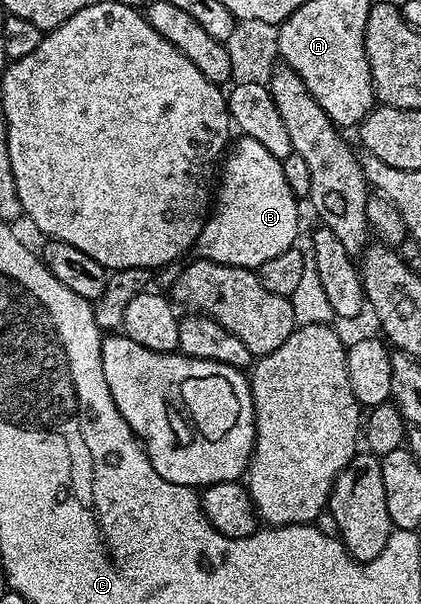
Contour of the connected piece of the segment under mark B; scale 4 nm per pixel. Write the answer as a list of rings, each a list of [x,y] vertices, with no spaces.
[[[244,136],[239,140],[222,159],[217,197],[199,234],[197,254],[199,258],[208,258],[217,264],[257,268],[265,264],[265,260],[296,245],[301,202],[285,180],[282,161],[258,140]]]

